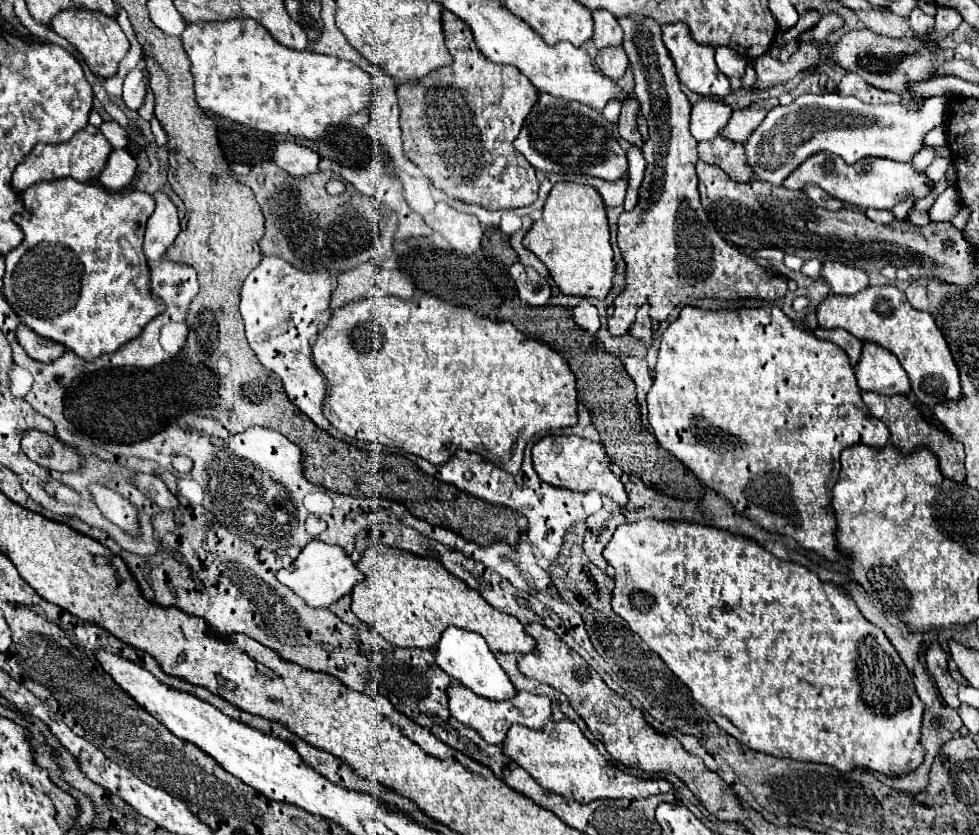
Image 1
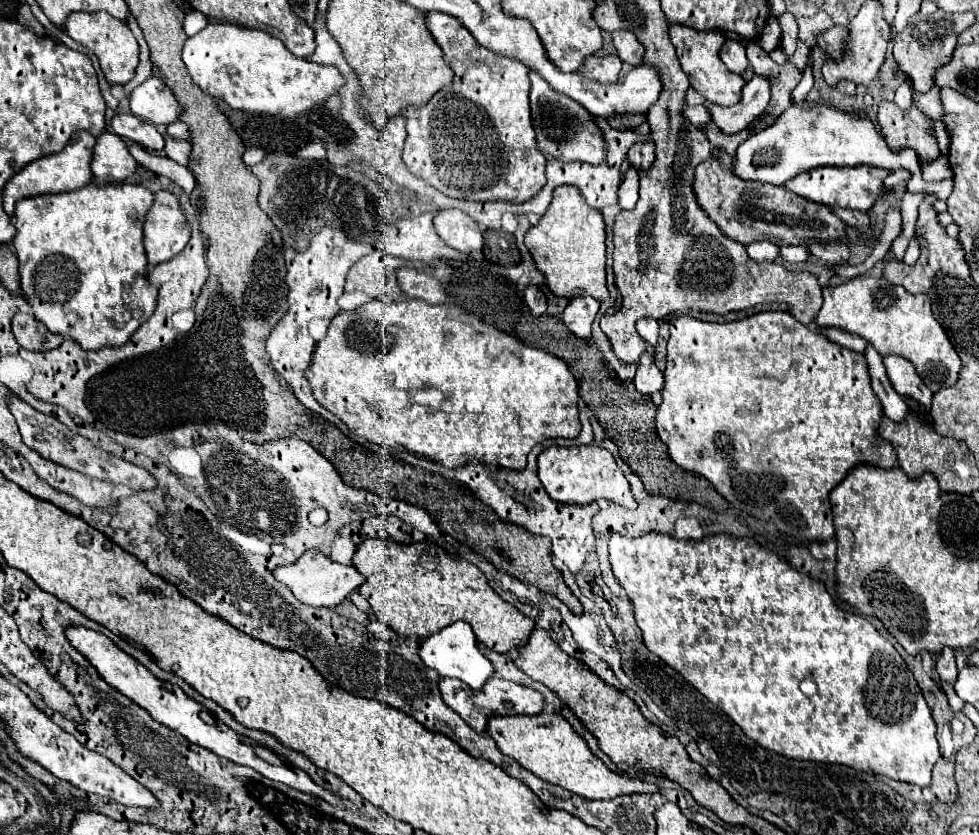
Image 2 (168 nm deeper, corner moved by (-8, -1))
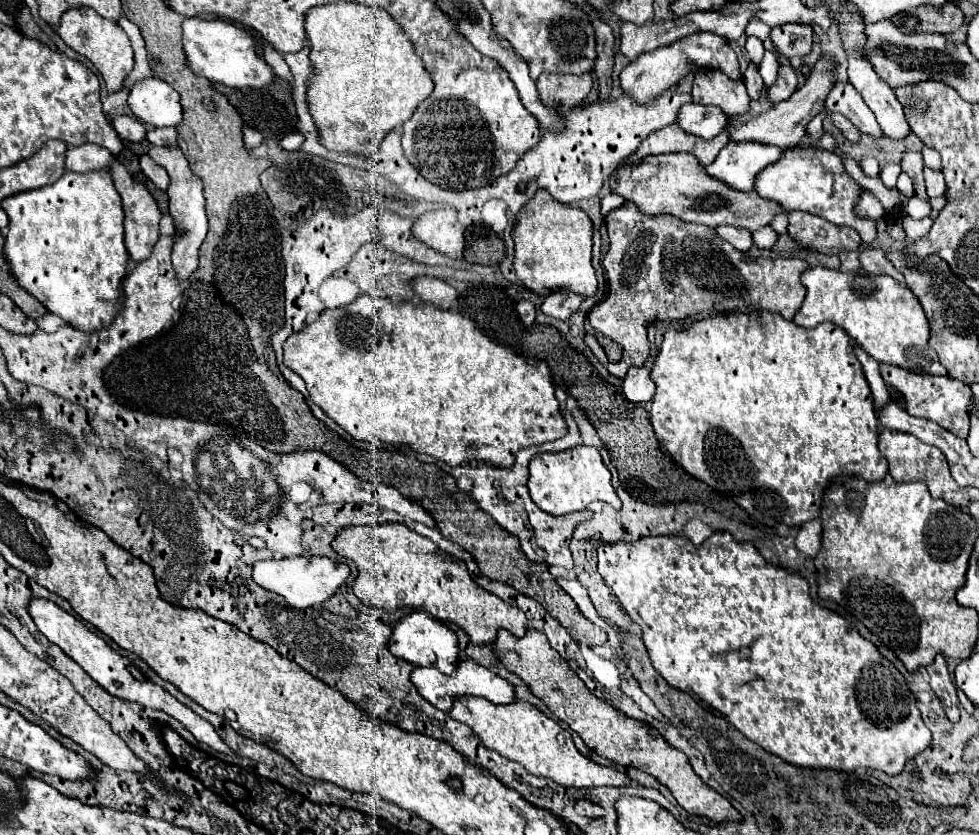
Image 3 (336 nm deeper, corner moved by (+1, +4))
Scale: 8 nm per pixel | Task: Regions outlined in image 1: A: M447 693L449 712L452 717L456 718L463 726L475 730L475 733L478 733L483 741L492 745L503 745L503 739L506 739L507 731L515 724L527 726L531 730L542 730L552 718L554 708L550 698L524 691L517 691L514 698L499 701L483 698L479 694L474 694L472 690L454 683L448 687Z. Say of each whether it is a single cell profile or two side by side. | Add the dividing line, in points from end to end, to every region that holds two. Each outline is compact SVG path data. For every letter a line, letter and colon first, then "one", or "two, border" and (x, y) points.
A: one

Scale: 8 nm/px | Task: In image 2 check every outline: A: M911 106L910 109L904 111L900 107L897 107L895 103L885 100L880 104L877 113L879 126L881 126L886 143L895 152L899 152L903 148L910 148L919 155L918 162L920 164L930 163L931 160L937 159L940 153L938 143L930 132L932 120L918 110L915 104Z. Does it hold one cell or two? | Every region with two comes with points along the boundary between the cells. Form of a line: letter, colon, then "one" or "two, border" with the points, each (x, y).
A: one

